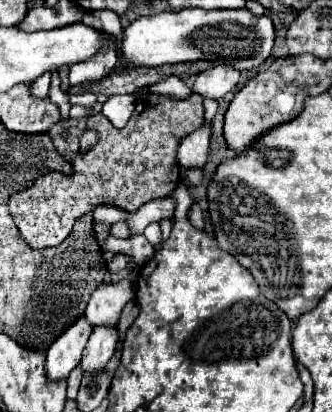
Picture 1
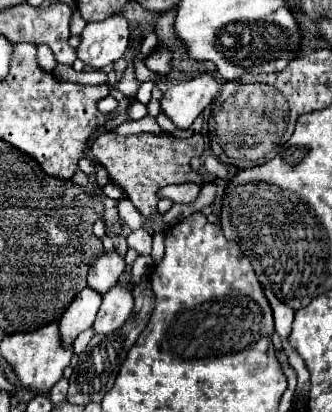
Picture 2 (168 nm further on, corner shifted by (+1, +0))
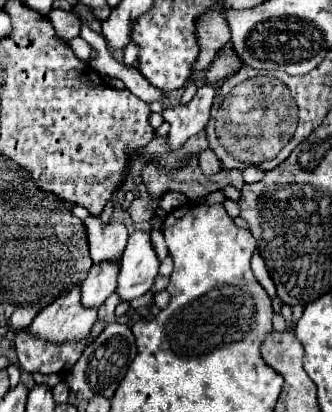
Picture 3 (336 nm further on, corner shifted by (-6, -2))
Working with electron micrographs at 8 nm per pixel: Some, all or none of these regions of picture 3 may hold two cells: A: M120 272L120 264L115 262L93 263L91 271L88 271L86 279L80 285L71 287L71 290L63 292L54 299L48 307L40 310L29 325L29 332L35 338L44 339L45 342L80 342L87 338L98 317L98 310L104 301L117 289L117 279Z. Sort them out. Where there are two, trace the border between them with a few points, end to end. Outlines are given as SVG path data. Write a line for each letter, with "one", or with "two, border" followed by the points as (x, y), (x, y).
A: two, border (80, 285), (80, 301), (86, 307), (96, 309)

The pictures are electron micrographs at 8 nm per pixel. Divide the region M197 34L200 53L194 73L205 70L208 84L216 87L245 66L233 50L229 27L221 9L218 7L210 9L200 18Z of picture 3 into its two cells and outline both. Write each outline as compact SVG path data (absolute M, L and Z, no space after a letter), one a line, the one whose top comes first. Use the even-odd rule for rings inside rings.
M215 7L207 11L198 21L199 59L195 63L194 73L208 69L220 49L231 40L229 27L225 22L225 14Z
M229 41L220 49L208 69L205 69L206 81L216 87L223 83L227 77L238 72L243 66L245 66L245 63L241 62L241 58L235 53L233 45Z

